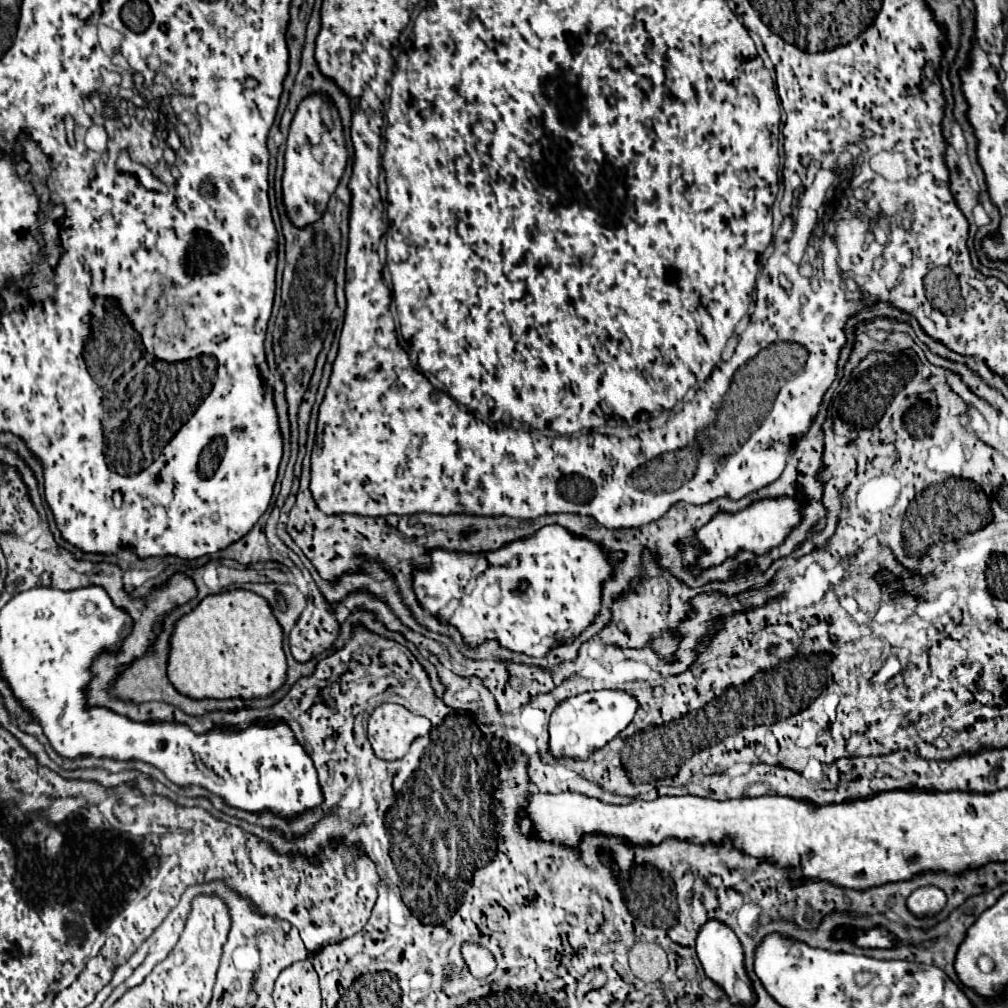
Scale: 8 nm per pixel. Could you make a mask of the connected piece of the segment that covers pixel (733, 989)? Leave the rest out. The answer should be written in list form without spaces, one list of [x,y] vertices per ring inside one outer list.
[[[715,919],[705,923],[697,935],[697,955],[699,955],[699,961],[701,961],[707,977],[711,981],[715,981],[727,993],[727,997],[733,1005],[751,1007],[757,1001],[757,997],[753,997],[753,983],[743,965],[743,947],[741,947],[737,935],[729,927],[721,925]]]

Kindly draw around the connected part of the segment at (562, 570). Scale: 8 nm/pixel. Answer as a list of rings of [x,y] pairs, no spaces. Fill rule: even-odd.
[[[545,525],[531,537],[507,543],[497,551],[485,551],[483,555],[487,557],[489,567],[475,579],[473,589],[467,589],[473,561],[461,559],[455,551],[445,549],[433,549],[429,555],[431,567],[425,571],[413,569],[413,591],[421,607],[439,621],[453,625],[461,633],[463,643],[469,647],[479,647],[481,643],[495,639],[501,647],[515,653],[525,653],[529,657],[545,657],[555,645],[571,645],[583,633],[583,629],[595,623],[601,609],[603,583],[613,575],[615,565],[625,557],[623,551],[605,553],[601,543],[569,535],[569,531],[565,531],[561,525]],[[501,569],[505,569],[505,575],[497,575]],[[523,581],[527,581],[527,589],[521,589],[519,595],[519,583]]]

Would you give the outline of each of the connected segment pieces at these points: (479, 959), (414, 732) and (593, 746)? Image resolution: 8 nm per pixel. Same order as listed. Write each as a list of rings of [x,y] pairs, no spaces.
[[[465,943],[463,949],[461,949],[461,953],[463,953],[465,963],[469,965],[469,971],[471,971],[475,977],[481,979],[481,977],[487,977],[489,973],[493,973],[493,969],[495,969],[495,959],[493,959],[493,955],[491,955],[487,949],[477,947],[477,945],[473,945],[473,943]]]
[[[383,703],[369,719],[369,741],[379,759],[395,761],[409,751],[415,737],[429,733],[429,719],[417,717],[401,705]]]
[[[591,691],[577,697],[569,697],[555,707],[549,723],[549,755],[569,757],[575,761],[587,759],[593,751],[605,747],[613,737],[617,737],[633,719],[639,703],[623,691]]]

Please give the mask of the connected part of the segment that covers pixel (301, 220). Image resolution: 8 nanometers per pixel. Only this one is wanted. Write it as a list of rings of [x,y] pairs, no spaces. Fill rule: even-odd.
[[[311,95],[301,101],[287,137],[285,173],[283,173],[283,203],[287,217],[295,227],[307,227],[321,219],[327,209],[329,197],[343,175],[347,163],[347,149],[343,139],[343,127],[337,109],[327,103],[325,95]],[[319,117],[325,117],[319,121]]]

